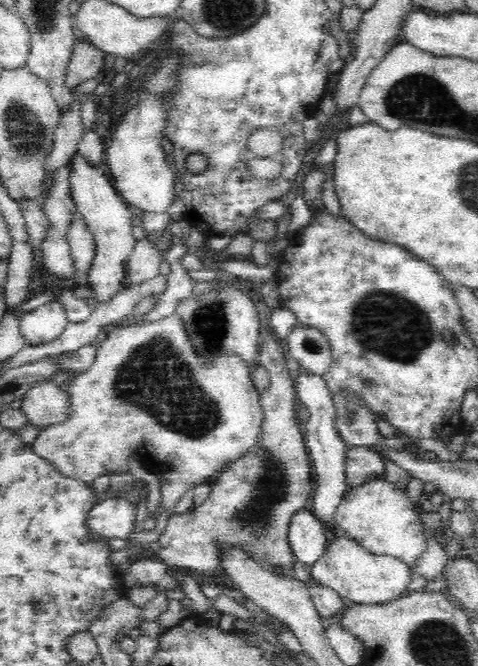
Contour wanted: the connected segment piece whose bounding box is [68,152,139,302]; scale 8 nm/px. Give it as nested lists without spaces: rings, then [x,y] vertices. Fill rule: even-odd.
[[[81,152],[74,154],[69,166],[68,182],[71,197],[76,203],[77,213],[82,220],[86,221],[96,241],[96,256],[89,270],[88,285],[94,289],[97,302],[102,302],[126,288],[124,284],[126,269],[124,268],[139,241],[133,233],[133,213],[101,166],[93,164]]]

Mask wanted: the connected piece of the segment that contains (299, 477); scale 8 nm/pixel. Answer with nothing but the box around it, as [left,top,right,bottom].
[157,324,314,578]

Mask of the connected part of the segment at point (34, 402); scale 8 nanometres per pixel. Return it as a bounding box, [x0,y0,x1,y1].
[21,382,71,430]

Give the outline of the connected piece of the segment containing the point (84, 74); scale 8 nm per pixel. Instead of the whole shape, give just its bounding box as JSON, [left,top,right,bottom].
[65,38,107,89]

